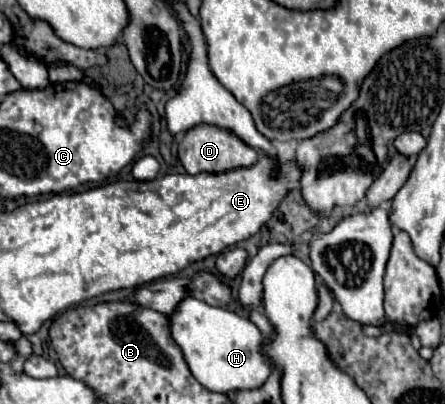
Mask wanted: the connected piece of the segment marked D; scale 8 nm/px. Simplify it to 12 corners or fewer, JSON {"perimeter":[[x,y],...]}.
{"perimeter":[[197,125],[179,143],[189,175],[253,167],[259,151]]}

